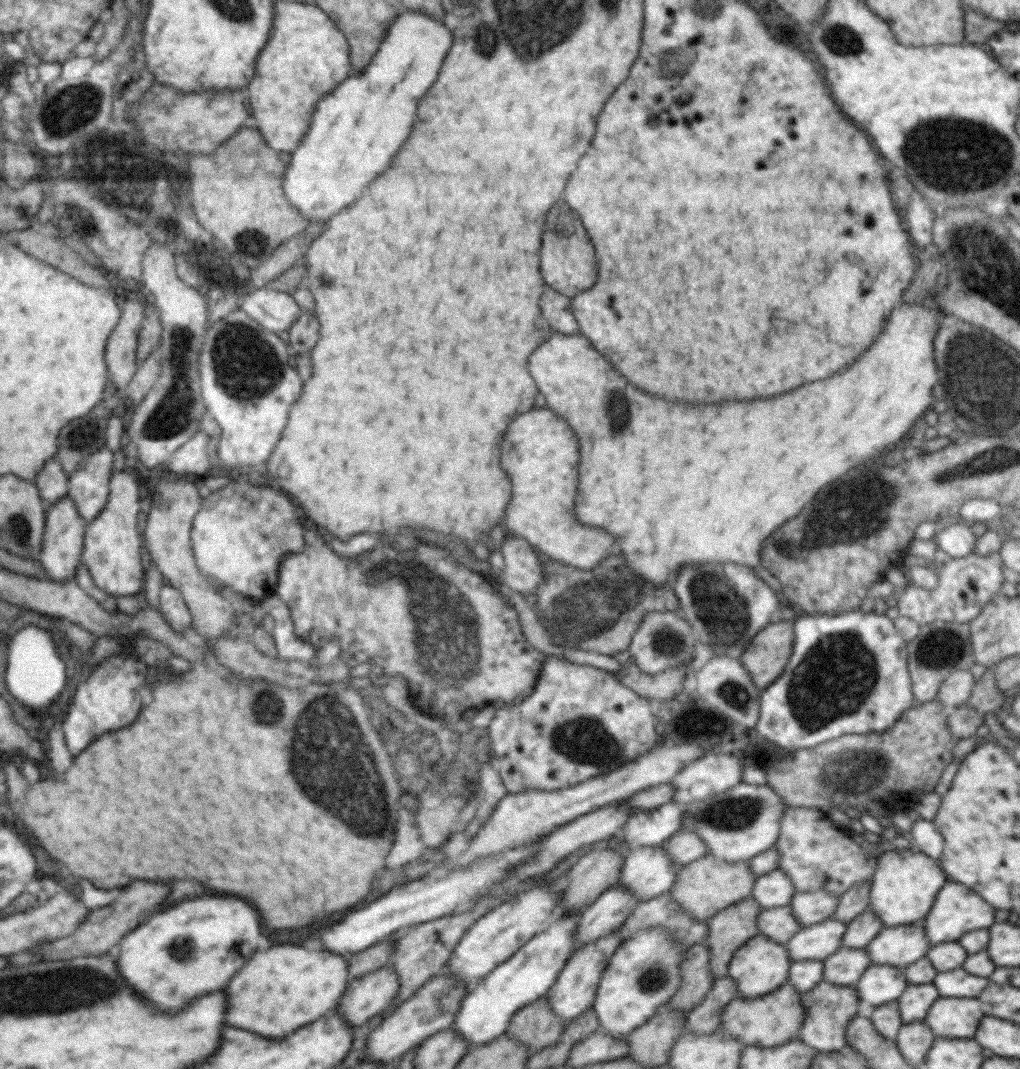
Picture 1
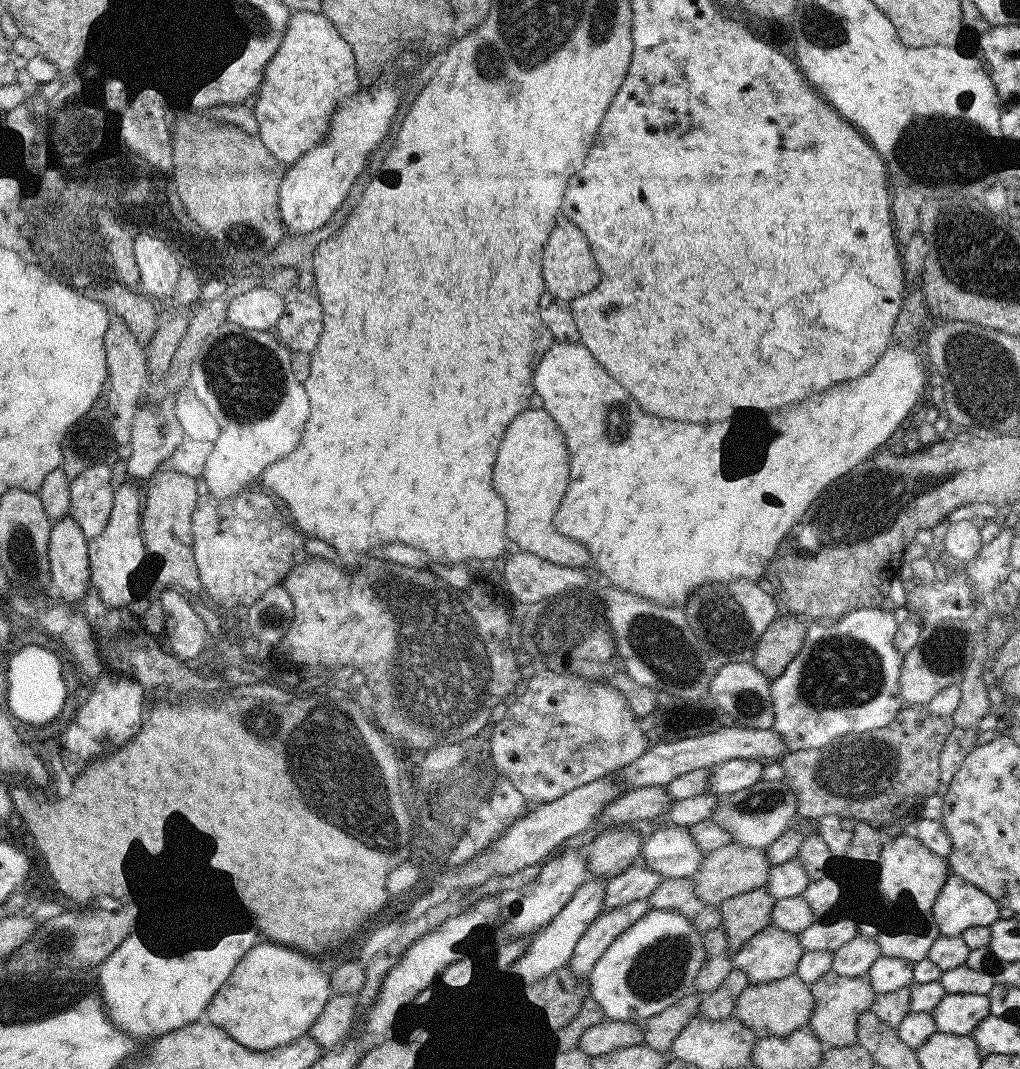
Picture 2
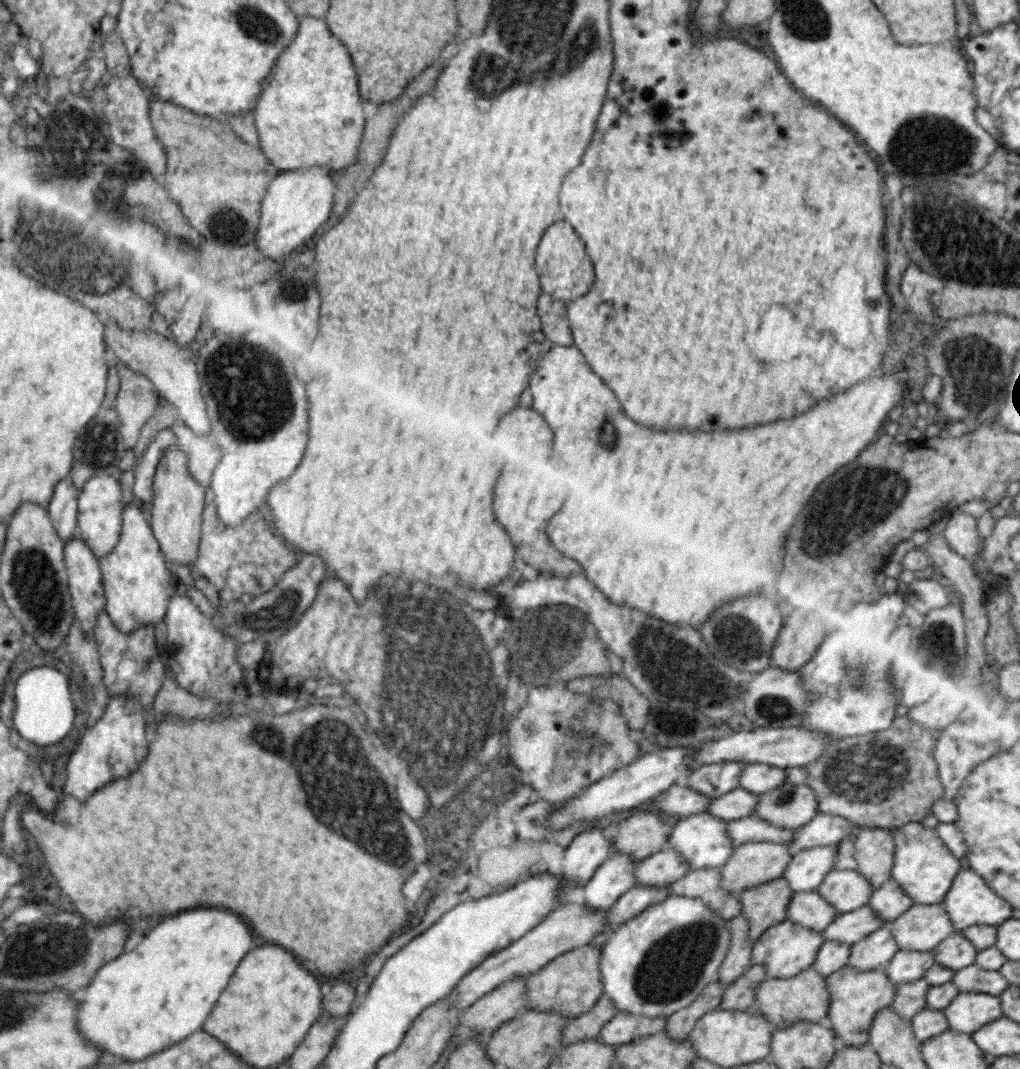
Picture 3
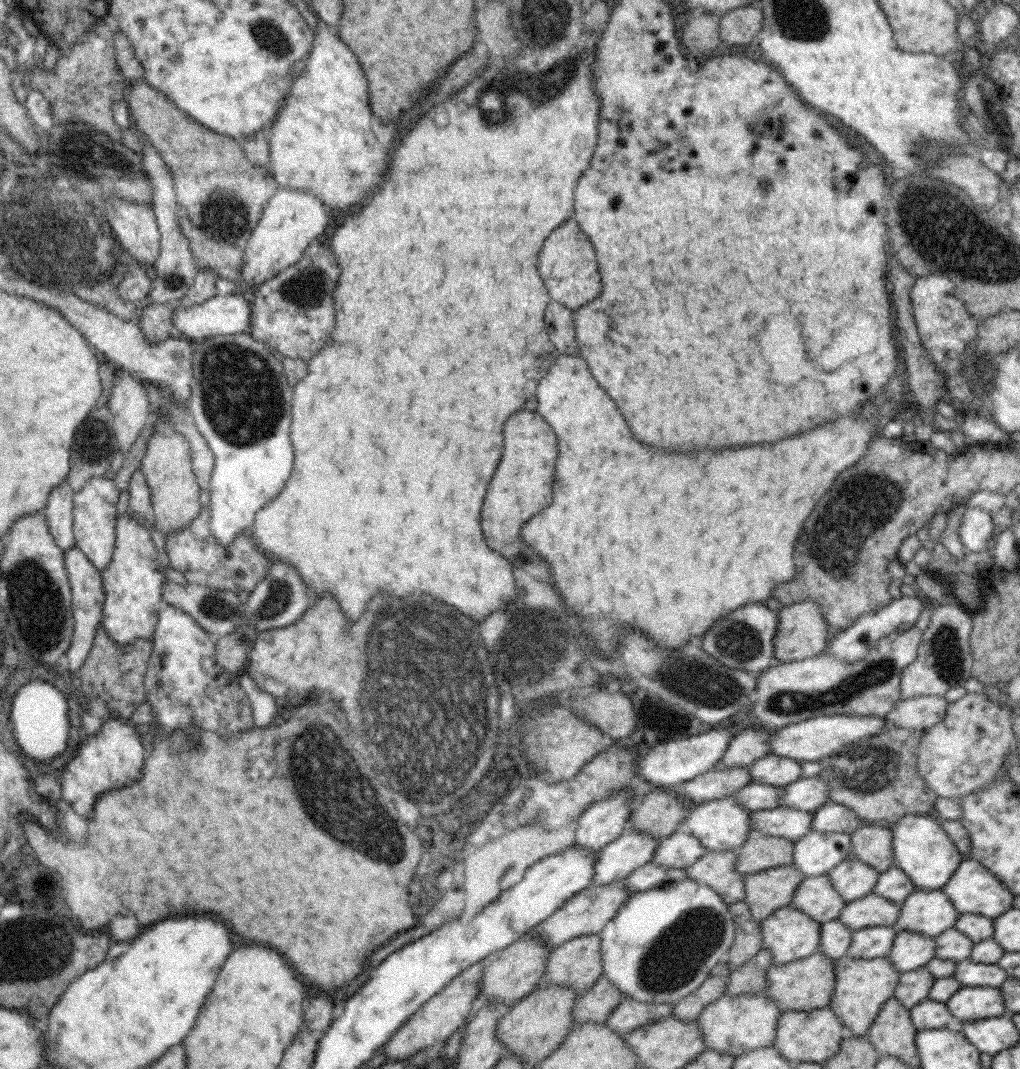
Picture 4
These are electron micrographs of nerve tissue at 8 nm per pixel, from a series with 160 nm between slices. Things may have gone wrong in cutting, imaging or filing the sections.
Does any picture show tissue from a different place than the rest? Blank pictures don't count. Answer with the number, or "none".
none

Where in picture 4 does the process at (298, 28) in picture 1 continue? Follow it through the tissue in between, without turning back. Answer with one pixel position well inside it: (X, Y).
(322, 142)

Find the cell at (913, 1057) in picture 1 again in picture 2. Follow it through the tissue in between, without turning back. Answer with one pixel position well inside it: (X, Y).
(917, 1028)

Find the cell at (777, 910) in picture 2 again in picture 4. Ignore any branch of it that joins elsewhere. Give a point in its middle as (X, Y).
(816, 897)

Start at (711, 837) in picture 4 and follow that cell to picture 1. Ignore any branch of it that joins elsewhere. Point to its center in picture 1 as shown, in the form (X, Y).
(648, 873)

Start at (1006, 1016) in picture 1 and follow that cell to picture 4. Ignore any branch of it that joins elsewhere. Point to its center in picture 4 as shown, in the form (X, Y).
(1019, 994)

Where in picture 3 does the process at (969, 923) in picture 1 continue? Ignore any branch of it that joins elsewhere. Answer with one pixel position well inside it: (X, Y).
(971, 901)

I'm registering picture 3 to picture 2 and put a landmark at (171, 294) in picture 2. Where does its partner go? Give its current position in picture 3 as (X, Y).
(178, 295)

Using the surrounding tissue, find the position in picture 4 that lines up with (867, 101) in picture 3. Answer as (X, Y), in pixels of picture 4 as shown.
(873, 104)

